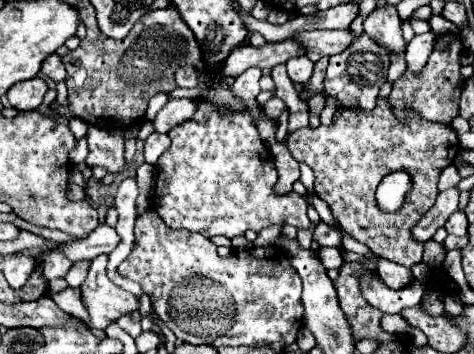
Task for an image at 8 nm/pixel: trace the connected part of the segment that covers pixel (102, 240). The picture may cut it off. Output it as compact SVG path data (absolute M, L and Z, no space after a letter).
M99 224L99 228L95 228L89 236L73 242L63 242L57 246L69 256L71 262L79 262L79 260L93 260L99 254L111 254L111 250L117 244L119 244L119 234L115 232L115 228Z

